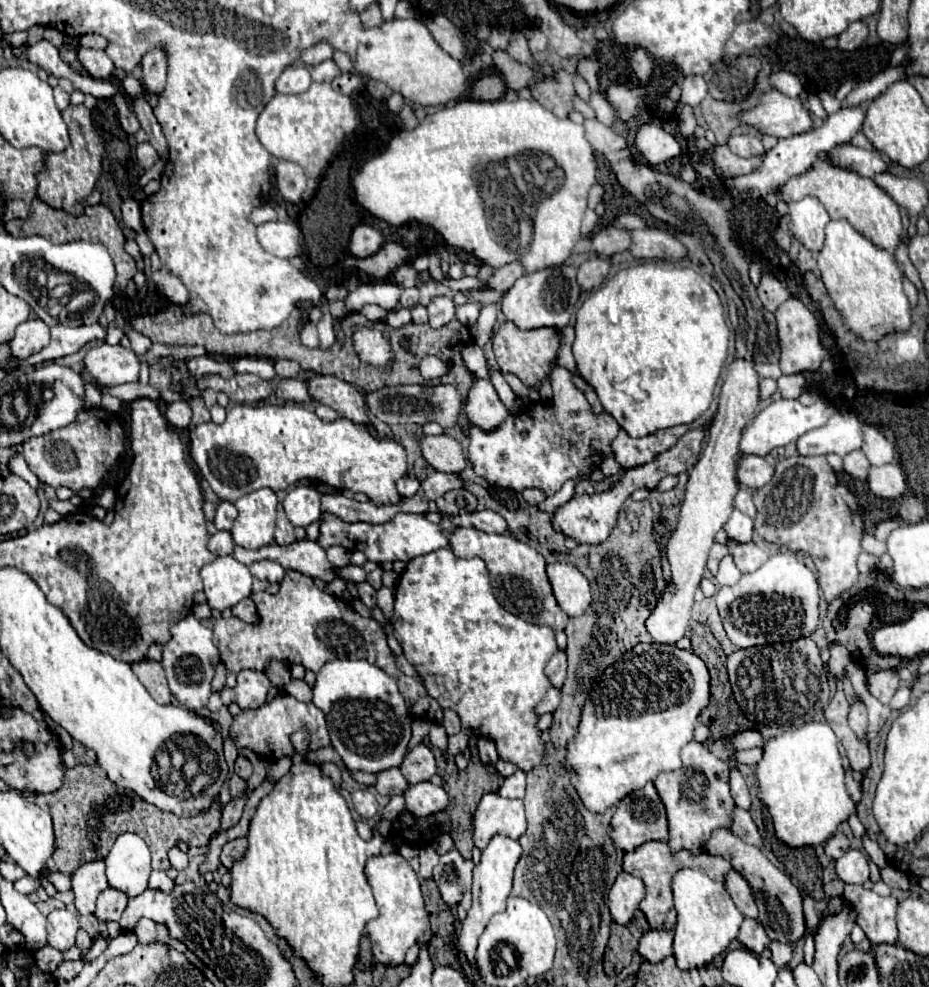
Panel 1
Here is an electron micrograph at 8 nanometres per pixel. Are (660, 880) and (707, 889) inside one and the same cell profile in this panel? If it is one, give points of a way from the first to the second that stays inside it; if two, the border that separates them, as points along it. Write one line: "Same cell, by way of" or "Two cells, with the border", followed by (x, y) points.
Two cells, with the border (676, 924), (677, 911), (673, 902), (671, 882), (673, 876), (680, 869), (699, 869), (707, 873), (708, 877), (711, 877), (714, 881), (724, 882)

